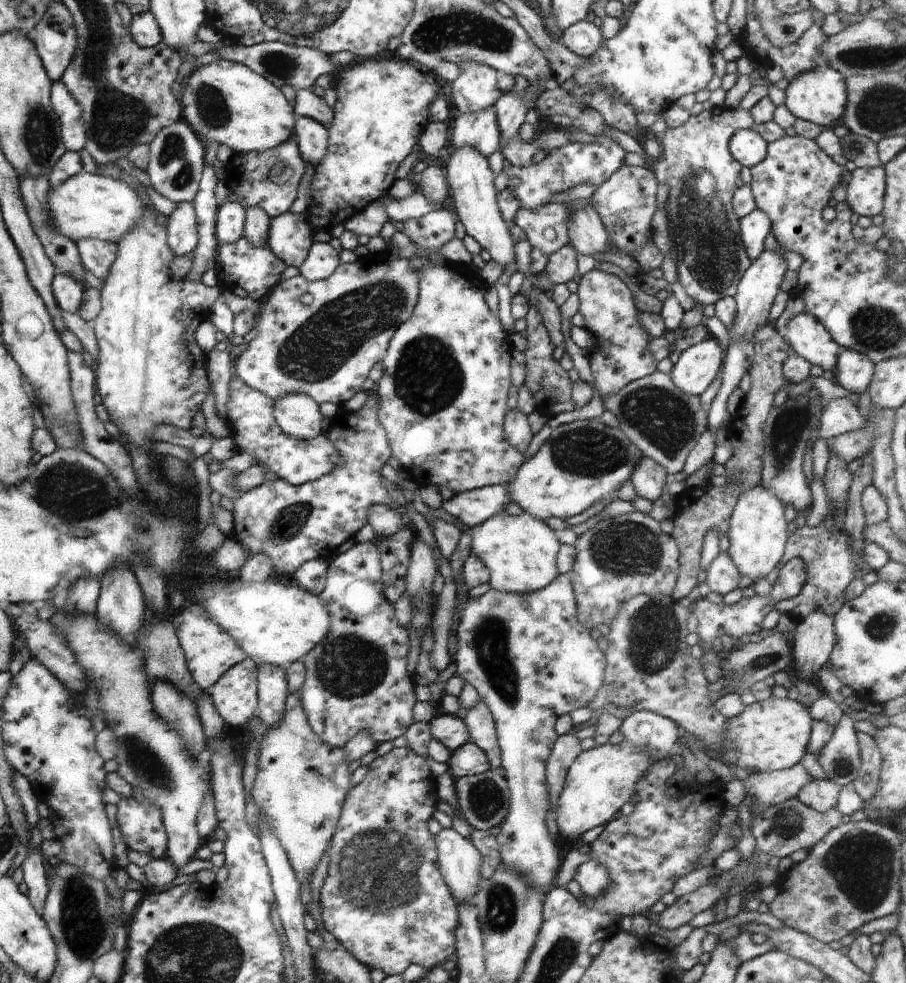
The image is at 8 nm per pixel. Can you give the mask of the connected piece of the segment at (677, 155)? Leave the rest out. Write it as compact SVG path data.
M712 107L700 112L698 116L691 116L688 122L679 128L666 128L662 139L658 140L661 155L650 162L657 182L670 186L666 212L672 240L672 259L678 269L677 280L684 287L686 296L702 307L714 305L725 297L734 297L737 285L751 264L739 236L740 219L735 216L731 204L736 190L744 185L741 180L743 167L732 157L729 143L739 129L751 129L754 126L755 122L747 109Z

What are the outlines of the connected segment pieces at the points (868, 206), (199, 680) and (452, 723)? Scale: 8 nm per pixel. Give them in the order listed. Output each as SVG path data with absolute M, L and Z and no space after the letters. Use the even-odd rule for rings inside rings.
M857 167L850 173L846 186L846 203L860 216L876 216L884 210L886 194L885 168Z
M189 602L171 624L184 651L189 673L200 690L207 691L228 669L248 658L248 654L236 644L236 640L222 630L200 604Z
M440 712L429 723L431 736L442 742L452 754L471 741L466 724L456 715Z

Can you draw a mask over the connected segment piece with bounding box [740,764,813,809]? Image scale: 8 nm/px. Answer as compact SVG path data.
M802 764L788 769L767 772L752 772L743 782L746 794L756 802L759 809L780 805L786 800L797 797L799 791L809 784L813 777Z

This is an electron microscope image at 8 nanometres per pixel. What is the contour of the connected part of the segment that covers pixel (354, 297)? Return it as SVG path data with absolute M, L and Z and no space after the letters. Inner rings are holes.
M390 240L386 242L386 244L387 248L382 254L360 259L353 264L340 263L340 266L336 268L336 272L330 274L326 280L312 282L306 280L302 275L297 275L290 279L280 281L280 284L275 286L260 302L260 314L255 326L256 336L248 343L248 348L240 354L240 357L234 360L237 377L240 378L244 384L250 386L250 388L265 394L268 398L272 398L272 400L284 398L284 396L288 396L288 394L306 394L308 398L312 397L312 400L314 400L316 404L320 405L324 402L330 402L340 407L343 406L347 400L350 400L352 396L360 392L364 381L369 378L372 366L383 361L390 340L394 337L396 330L412 316L419 298L421 270L414 270L414 268L410 266L410 260L400 257L398 250L390 244ZM306 294L312 296L310 304L304 304L304 302L300 300L300 298L306 296Z

